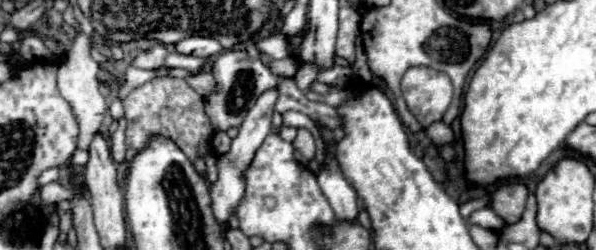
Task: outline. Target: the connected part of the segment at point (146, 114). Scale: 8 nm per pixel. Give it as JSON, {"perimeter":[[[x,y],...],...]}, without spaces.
{"perimeter":[[[165,76],[165,78],[155,78],[151,82],[145,82],[123,100],[123,108],[125,108],[125,120],[127,120],[127,130],[125,130],[127,164],[131,164],[135,154],[147,148],[153,136],[165,136],[173,140],[189,160],[195,160],[199,156],[203,158],[207,154],[207,140],[213,134],[213,126],[209,122],[209,116],[205,114],[203,96],[197,94],[187,84],[187,80]]]}

